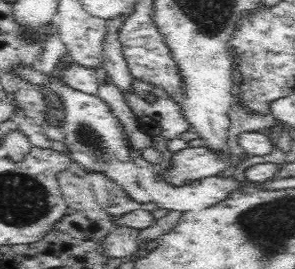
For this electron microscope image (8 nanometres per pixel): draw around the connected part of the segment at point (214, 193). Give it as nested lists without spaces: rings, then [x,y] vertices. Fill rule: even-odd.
[[[32,68],[20,69],[19,73],[23,73],[23,77],[32,83],[44,83],[47,85],[46,88],[58,92],[62,97],[64,107],[66,107],[66,119],[62,125],[66,141],[63,143],[67,146],[70,159],[78,162],[87,171],[100,170],[106,173],[138,203],[151,201],[156,203],[159,208],[166,210],[198,211],[210,205],[216,205],[217,201],[228,197],[230,191],[240,187],[241,183],[236,180],[216,176],[206,177],[206,179],[194,181],[194,183],[180,188],[158,183],[153,179],[152,173],[163,168],[164,160],[159,165],[151,164],[140,156],[140,150],[130,151],[118,122],[111,116],[107,105],[98,96],[80,93],[66,87],[57,73],[46,76]]]

